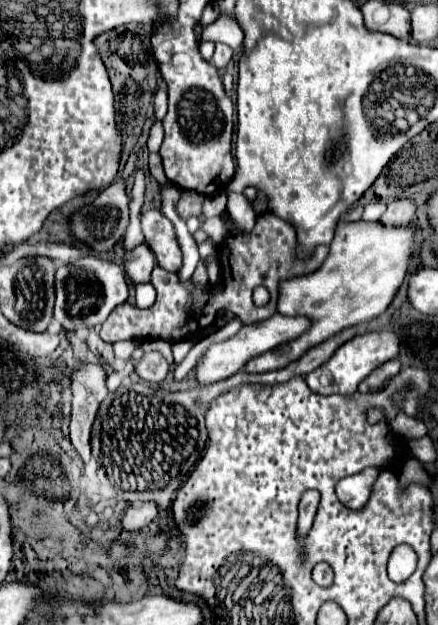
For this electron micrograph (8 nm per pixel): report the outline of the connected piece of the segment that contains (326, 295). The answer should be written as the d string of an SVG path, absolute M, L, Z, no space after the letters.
M364 220L352 224L340 222L324 264L308 276L290 278L280 284L278 312L286 316L308 316L312 320L312 328L292 344L284 346L284 352L290 354L262 354L252 358L246 364L246 372L280 370L298 360L310 346L338 334L344 328L370 322L372 318L380 316L400 290L404 274L408 274L410 262L418 252L416 232L418 226L414 224L388 226L382 222Z

